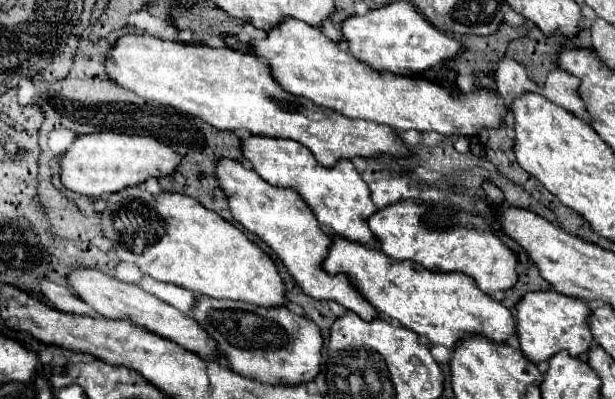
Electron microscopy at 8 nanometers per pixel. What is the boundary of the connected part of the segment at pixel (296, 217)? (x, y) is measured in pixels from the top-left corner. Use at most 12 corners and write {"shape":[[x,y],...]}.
{"shape":[[231,159],[217,163],[233,217],[307,295],[381,317],[321,263],[333,237],[305,199]]}

